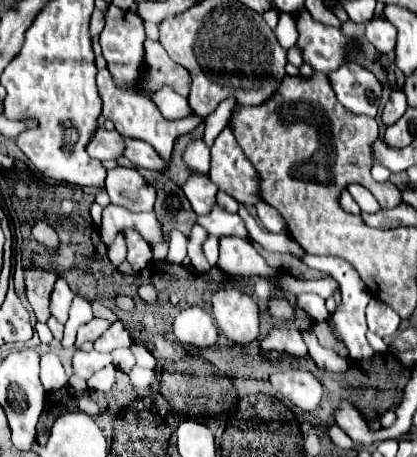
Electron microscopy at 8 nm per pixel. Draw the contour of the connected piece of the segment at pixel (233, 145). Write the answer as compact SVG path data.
M226 126L214 146L212 146L212 168L210 168L210 180L220 188L224 190L226 194L230 194L232 198L236 198L240 204L246 204L246 206L254 206L256 202L260 202L262 198L258 196L258 170L246 160L242 148L238 146L234 134L232 134L232 126Z

